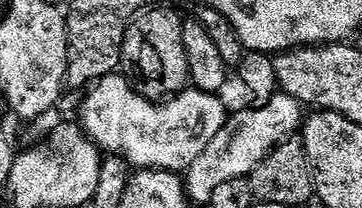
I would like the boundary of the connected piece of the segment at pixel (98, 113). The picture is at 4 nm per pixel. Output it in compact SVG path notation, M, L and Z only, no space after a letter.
M123 74L103 77L87 94L83 100L83 131L104 153L123 156L129 165L139 170L153 168L176 174L186 173L201 150L213 142L217 130L223 128L229 115L229 109L214 92L200 92L191 86L162 102L156 102L140 96L132 81Z

